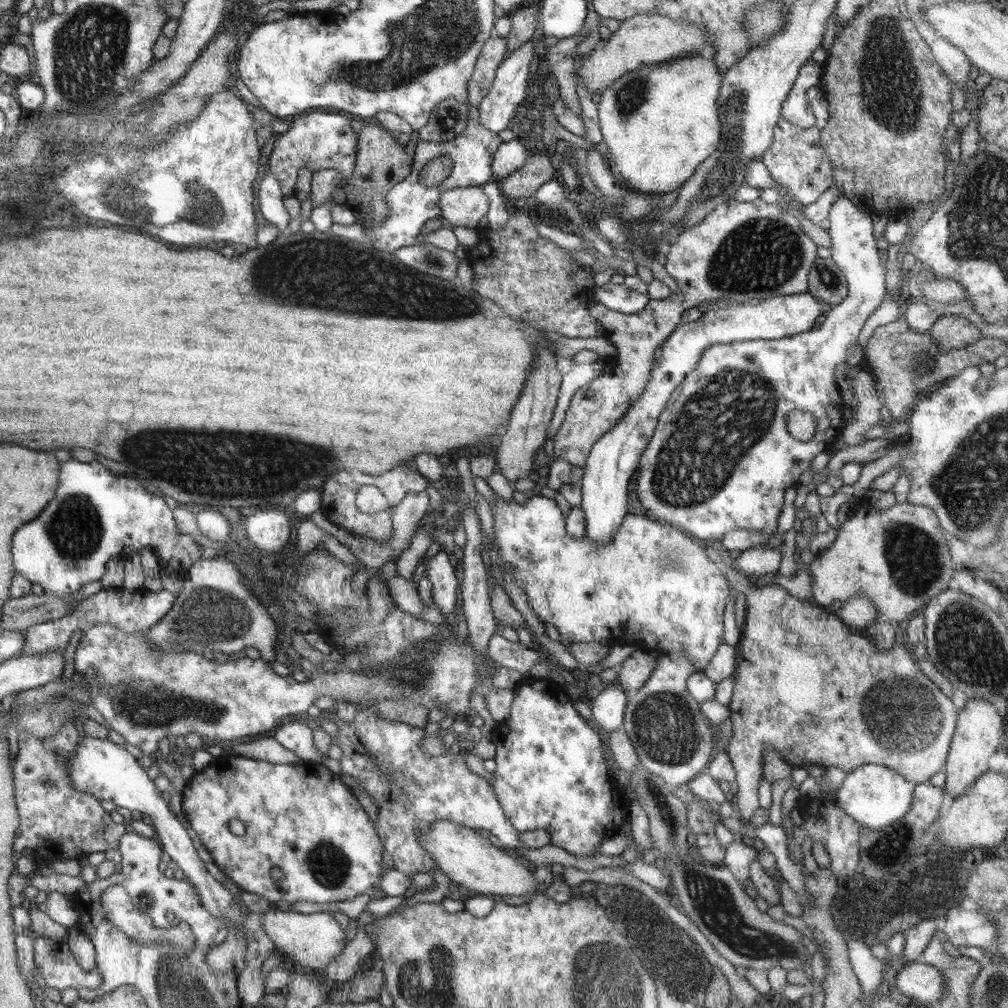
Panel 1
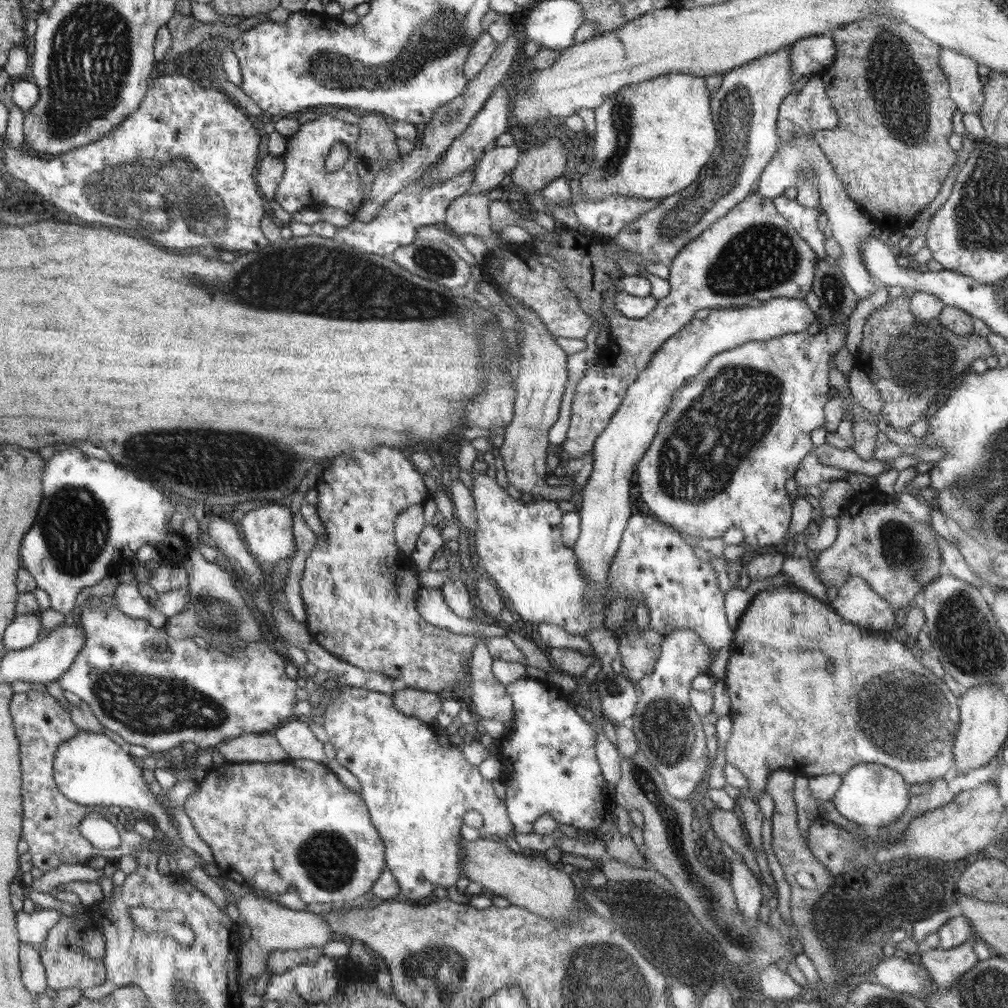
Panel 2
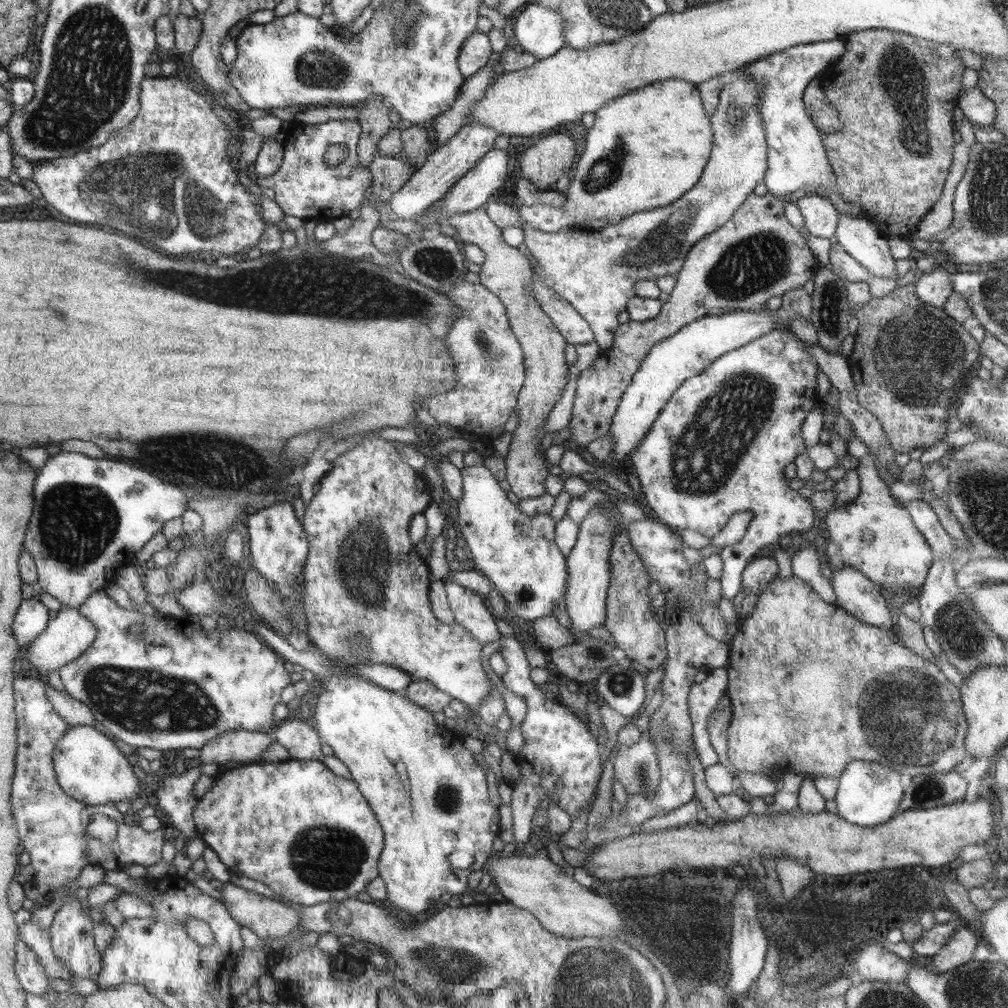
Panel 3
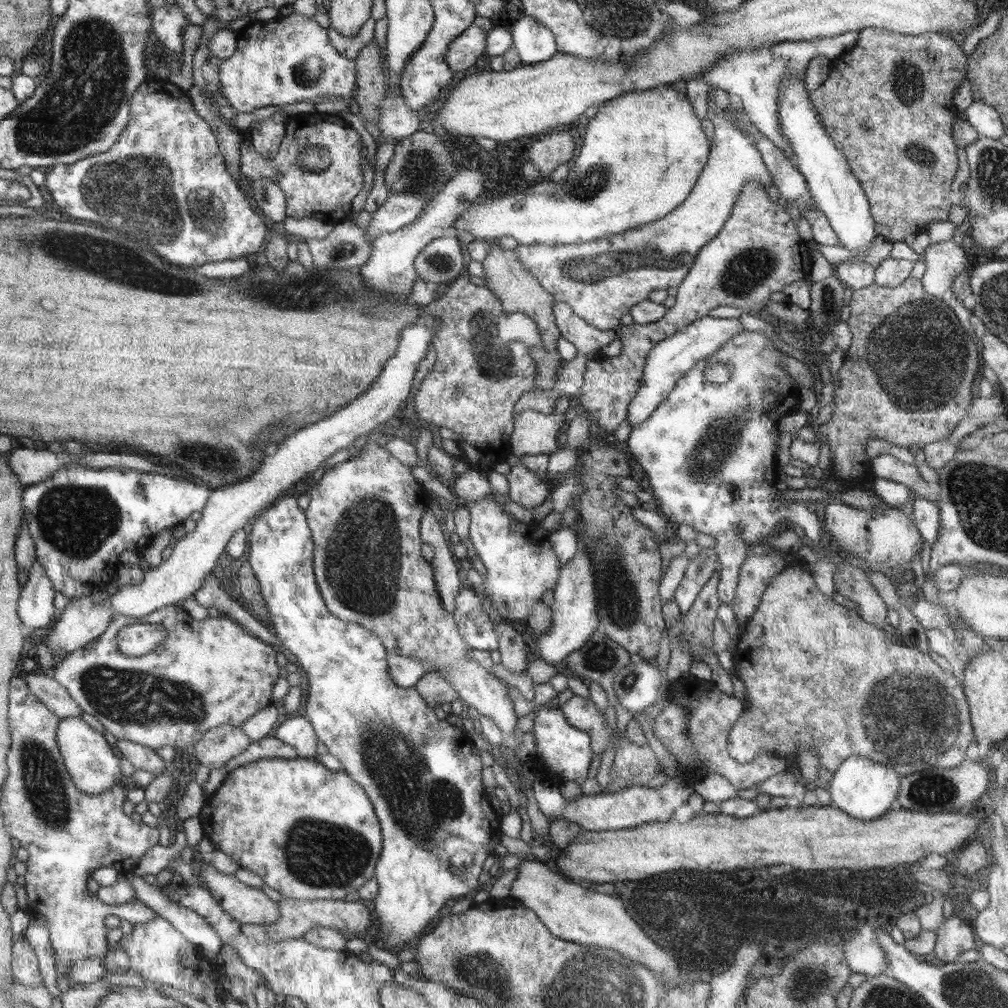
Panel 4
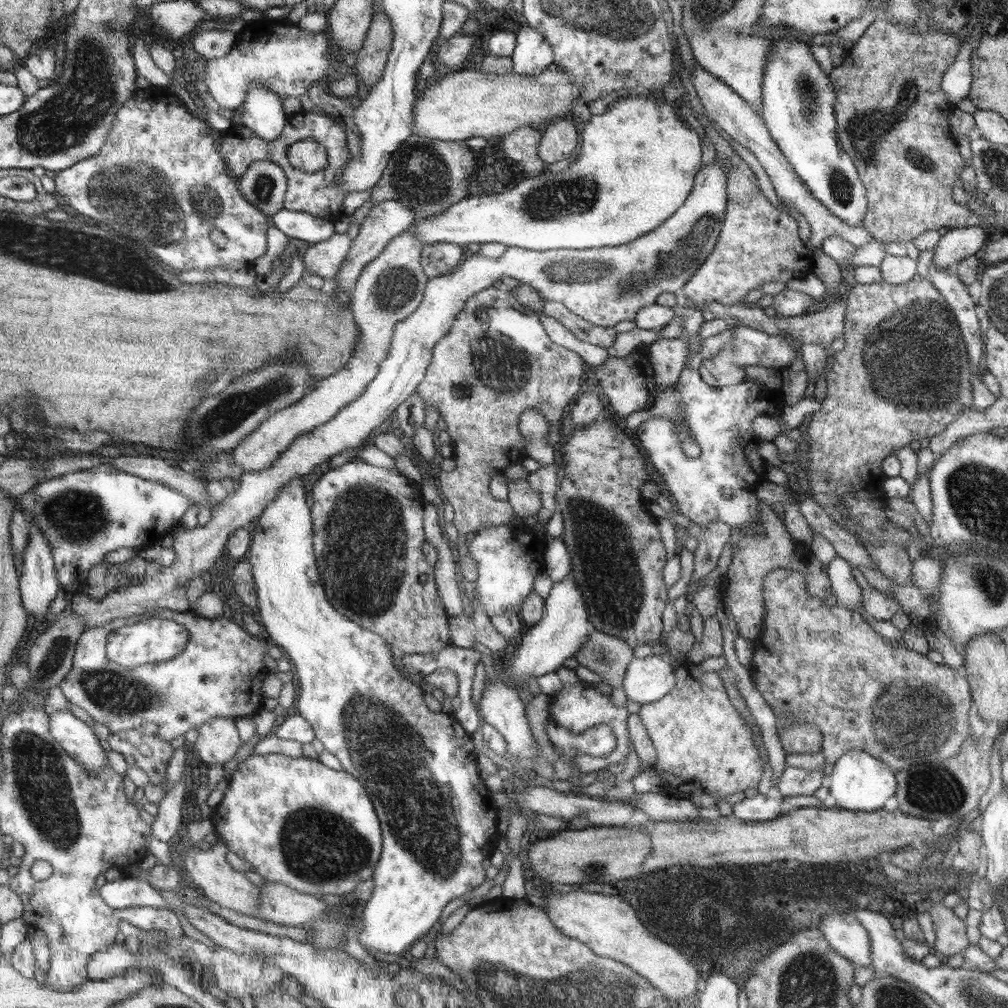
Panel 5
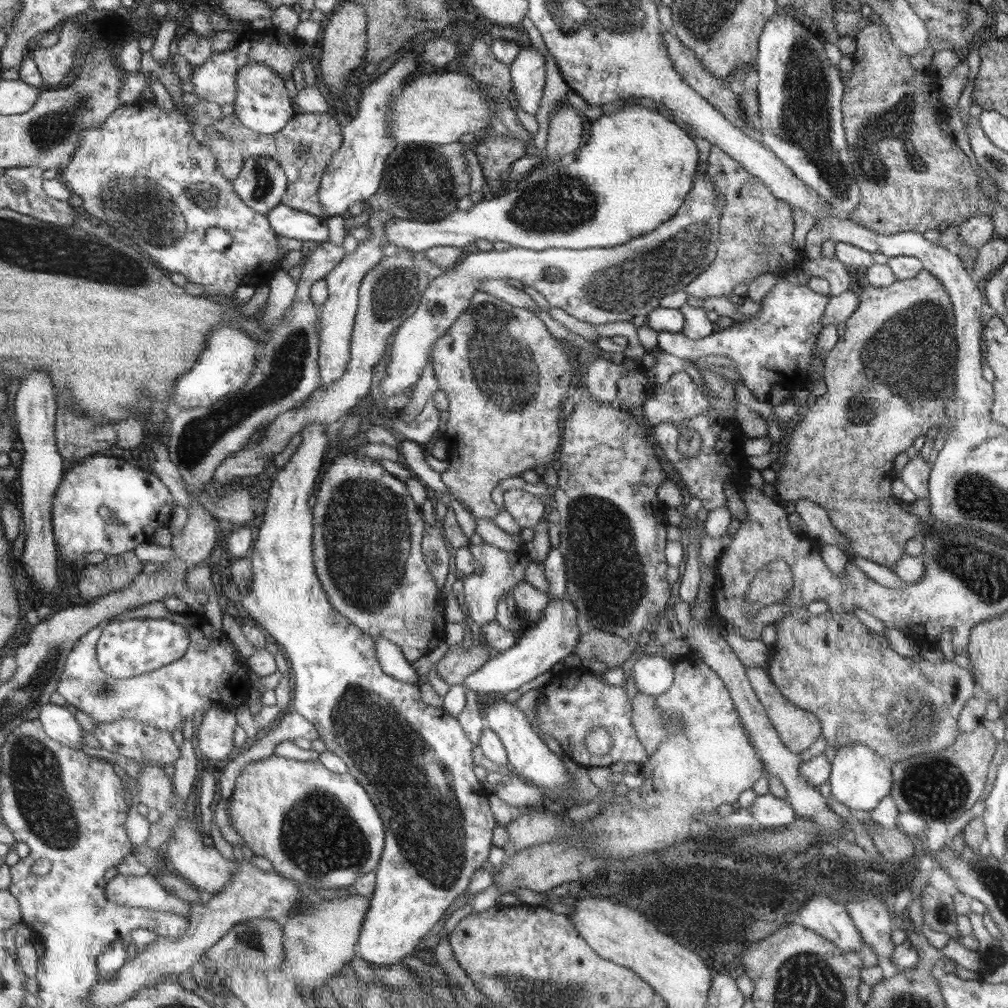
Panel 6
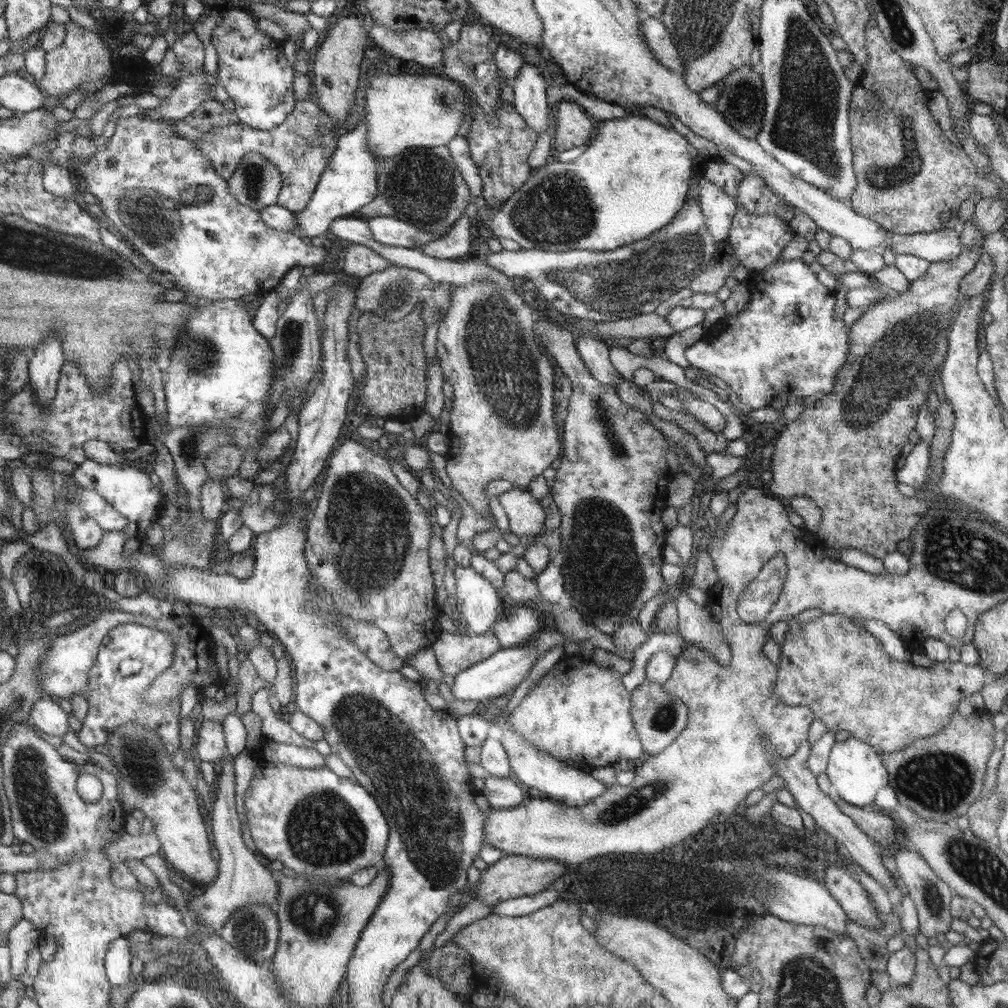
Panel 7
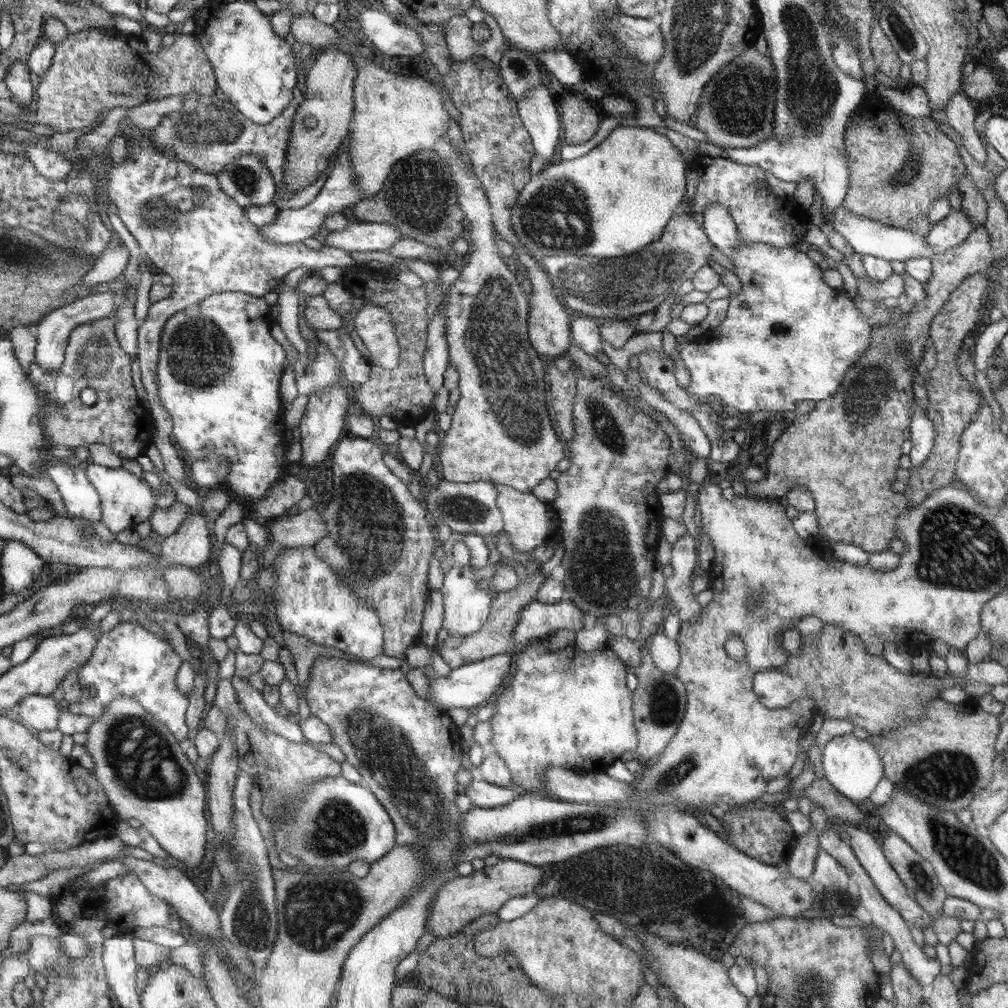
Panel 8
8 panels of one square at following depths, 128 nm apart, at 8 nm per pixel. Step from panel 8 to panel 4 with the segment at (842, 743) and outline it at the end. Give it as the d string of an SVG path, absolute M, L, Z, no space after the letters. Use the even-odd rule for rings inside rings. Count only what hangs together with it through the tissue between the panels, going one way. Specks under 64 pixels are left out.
M854 755L842 762L840 769L836 770L830 779L829 787L826 790L831 794L832 805L846 811L846 814L852 815L856 819L870 821L890 812L890 806L896 800L898 788L901 788L900 782L900 776L892 767Z

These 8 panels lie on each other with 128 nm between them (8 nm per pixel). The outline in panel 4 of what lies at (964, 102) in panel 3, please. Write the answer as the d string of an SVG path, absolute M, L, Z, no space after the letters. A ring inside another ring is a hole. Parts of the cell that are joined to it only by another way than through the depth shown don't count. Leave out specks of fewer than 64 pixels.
M974 102L965 110L965 118L976 127L978 139L1000 139L1006 133L1006 126L1002 123L1000 114L986 102Z

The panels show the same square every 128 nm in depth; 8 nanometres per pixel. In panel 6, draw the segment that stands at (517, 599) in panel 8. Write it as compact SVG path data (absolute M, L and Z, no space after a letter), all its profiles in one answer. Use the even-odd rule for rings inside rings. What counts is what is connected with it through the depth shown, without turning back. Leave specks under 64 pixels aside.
M477 641L468 648L464 647L463 643L448 645L446 653L440 657L435 669L448 686L452 687L452 685L462 684L468 675L486 663L488 656L490 656L488 648Z

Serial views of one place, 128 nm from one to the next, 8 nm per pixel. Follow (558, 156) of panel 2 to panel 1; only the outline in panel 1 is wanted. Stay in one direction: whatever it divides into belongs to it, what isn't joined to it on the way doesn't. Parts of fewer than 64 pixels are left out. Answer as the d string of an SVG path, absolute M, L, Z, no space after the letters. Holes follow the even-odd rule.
M534 154L528 162L502 182L502 193L506 200L516 200L520 196L531 198L534 190L554 179L556 168L548 154Z

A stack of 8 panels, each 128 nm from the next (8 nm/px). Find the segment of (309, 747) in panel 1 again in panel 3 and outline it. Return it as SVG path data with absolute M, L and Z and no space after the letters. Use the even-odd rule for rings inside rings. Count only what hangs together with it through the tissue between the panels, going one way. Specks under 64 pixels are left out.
M301 717L288 718L280 727L271 730L274 740L290 751L290 758L322 760L322 740L318 731L308 720Z

